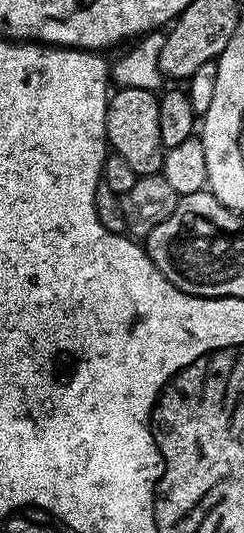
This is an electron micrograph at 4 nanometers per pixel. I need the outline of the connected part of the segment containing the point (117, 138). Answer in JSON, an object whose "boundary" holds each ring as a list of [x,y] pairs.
{"boundary":[[[117,88],[108,99],[106,131],[111,152],[126,159],[126,163],[130,163],[130,167],[142,177],[159,174],[164,168],[166,150],[162,131],[158,131],[159,106],[159,96],[150,90]]]}

